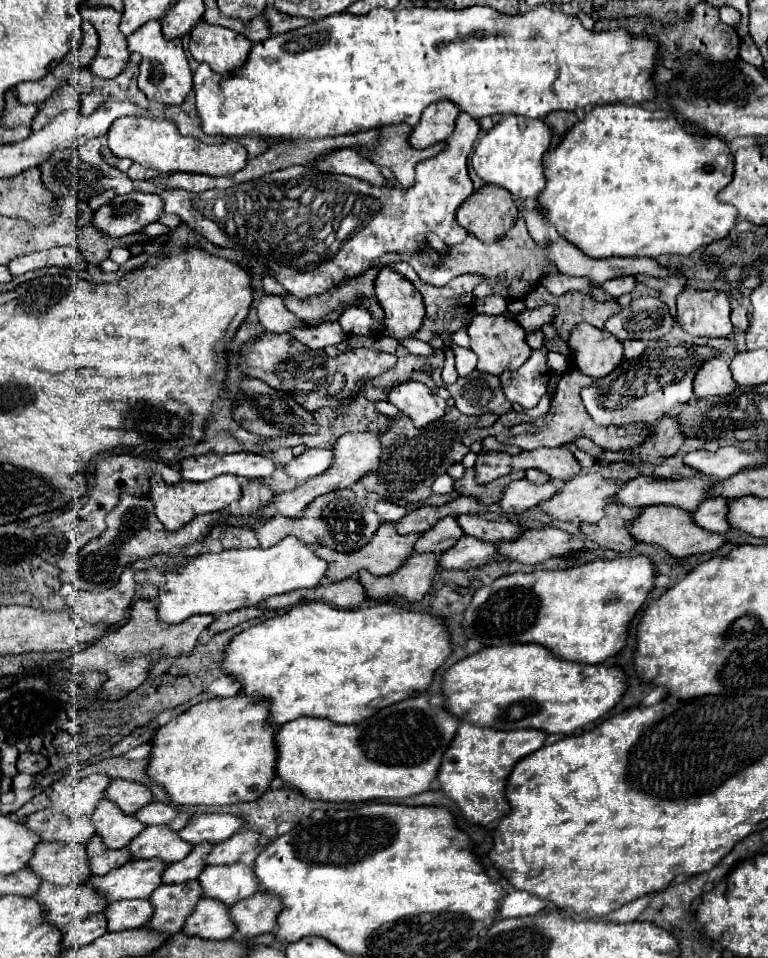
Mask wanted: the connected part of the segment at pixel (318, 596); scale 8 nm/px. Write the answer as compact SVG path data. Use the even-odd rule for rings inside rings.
M352 576L348 580L340 580L340 582L328 582L316 588L300 588L300 592L288 592L288 596L272 596L268 600L264 600L264 604L260 604L262 608L288 608L288 606L296 606L300 602L312 602L312 600L320 600L320 602L328 602L332 606L338 608L356 608L366 600L366 590L360 582L358 576Z

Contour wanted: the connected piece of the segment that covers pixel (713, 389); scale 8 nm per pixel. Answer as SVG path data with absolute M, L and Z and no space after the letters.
M710 358L704 362L694 378L694 394L698 398L728 396L736 390L736 382L730 374L730 366L722 358Z

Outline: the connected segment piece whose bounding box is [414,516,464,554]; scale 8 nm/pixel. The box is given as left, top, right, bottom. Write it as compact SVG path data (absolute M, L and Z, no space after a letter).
M446 516L444 520L440 520L432 530L424 532L420 536L420 540L416 542L416 552L434 552L434 554L442 554L448 548L452 548L452 544L456 544L456 540L460 540L462 536L462 528L460 524L456 524L456 518Z

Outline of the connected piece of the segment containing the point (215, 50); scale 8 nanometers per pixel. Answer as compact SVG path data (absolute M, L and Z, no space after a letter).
M198 22L190 32L190 52L198 62L206 62L214 72L228 72L242 66L252 42L224 26Z

